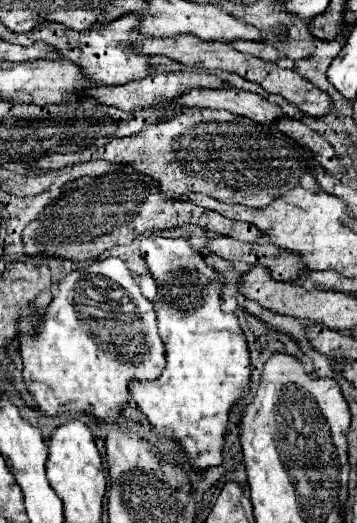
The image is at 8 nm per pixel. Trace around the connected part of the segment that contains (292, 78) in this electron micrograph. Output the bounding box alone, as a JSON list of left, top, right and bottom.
[138,36,330,116]

